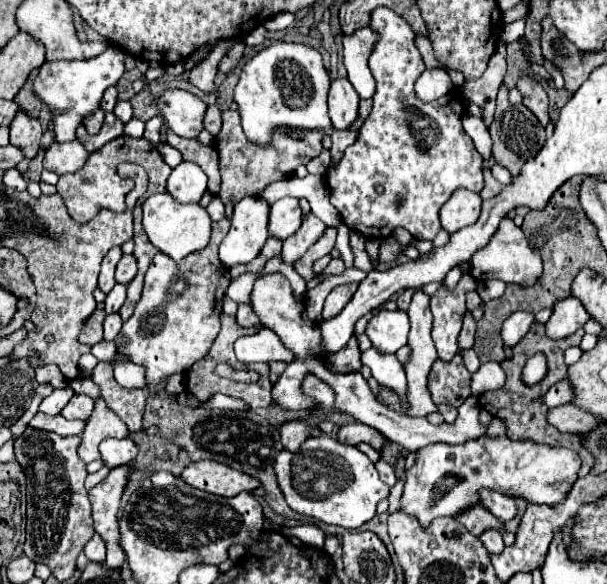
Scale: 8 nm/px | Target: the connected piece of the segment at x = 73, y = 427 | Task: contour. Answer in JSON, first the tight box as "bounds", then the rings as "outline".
{"bounds":[29,412,87,436],"outline":[[[37,412],[35,418],[29,422],[29,426],[39,428],[39,430],[47,430],[47,432],[57,432],[61,436],[75,436],[85,430],[87,420],[65,420],[61,414],[49,416],[49,414]]]}

